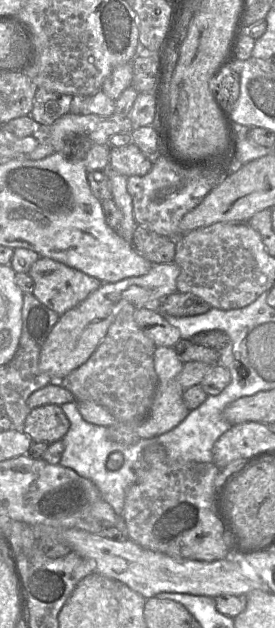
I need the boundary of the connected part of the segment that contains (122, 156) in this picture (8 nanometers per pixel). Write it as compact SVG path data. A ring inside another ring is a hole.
M134 143L123 147L111 147L110 168L125 177L144 176L150 172L153 161Z

